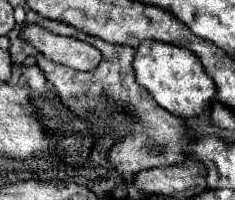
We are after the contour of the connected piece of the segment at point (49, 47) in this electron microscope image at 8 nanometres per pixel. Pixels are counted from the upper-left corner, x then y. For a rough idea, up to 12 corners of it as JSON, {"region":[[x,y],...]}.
{"region":[[28,25],[22,37],[48,59],[90,71],[102,53],[84,41]]}

